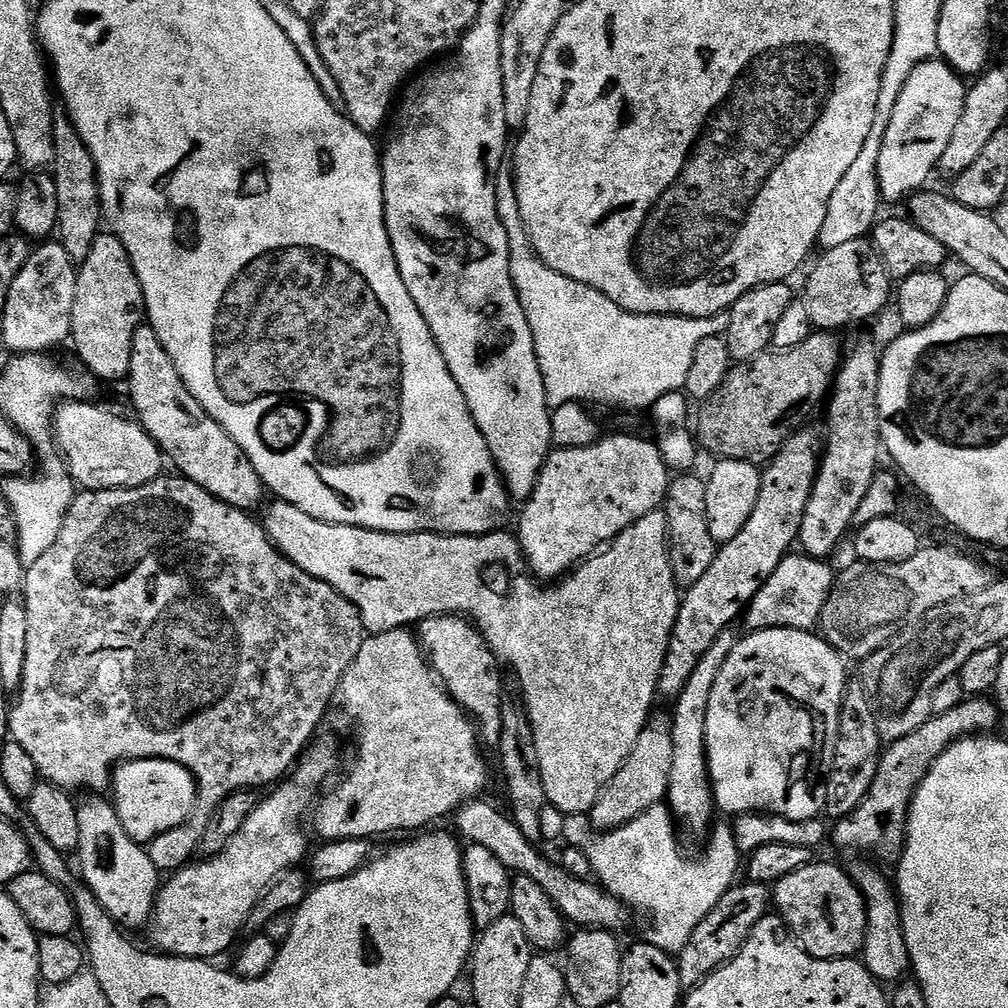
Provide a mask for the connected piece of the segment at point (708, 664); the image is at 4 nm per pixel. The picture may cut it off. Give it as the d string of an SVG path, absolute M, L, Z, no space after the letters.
M729 630L714 638L714 646L710 646L710 650L702 654L702 662L698 662L694 674L690 674L690 682L686 682L682 694L678 694L675 698L676 709L670 712L674 758L670 766L666 803L679 835L685 841L686 839L707 841L714 824L712 779L708 776L706 754L706 710L710 710L710 694L714 690L714 682L718 682L718 674L722 674L722 666L726 666L726 658L730 658L736 645L738 636L734 633L735 631Z

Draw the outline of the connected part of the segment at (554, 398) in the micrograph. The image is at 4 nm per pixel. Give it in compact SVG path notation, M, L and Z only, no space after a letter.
M509 146L499 157L500 172L494 176L496 205L498 218L502 218L502 226L506 226L506 238L510 242L510 274L522 302L526 322L530 322L530 330L534 334L536 361L542 370L549 409L597 400L600 404L617 404L620 408L648 410L658 402L658 398L681 391L686 374L690 374L690 366L694 363L694 350L698 350L698 342L702 342L702 338L727 333L730 326L728 313L720 312L716 316L639 316L610 302L606 294L550 270L550 266L536 257L522 222L522 213L518 211L518 194L512 173L514 152L515 149Z

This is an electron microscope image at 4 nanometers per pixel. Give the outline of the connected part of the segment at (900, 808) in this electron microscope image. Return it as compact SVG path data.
M965 698L961 704L954 706L954 710L946 710L946 714L933 716L931 720L918 726L914 734L906 734L906 738L898 738L898 742L887 745L881 751L878 774L874 774L870 794L862 798L862 806L858 806L854 814L835 821L836 829L833 832L831 829L830 840L844 852L851 848L856 852L869 852L873 861L881 865L895 865L904 853L904 843L908 837L908 812L912 808L912 800L933 762L957 740L991 733L992 727L1000 719L1002 713L991 699Z

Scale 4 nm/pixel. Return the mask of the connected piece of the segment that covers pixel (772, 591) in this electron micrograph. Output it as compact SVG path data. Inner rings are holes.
M789 554L783 562L766 578L762 590L742 612L742 624L748 627L749 633L761 632L763 628L793 628L810 632L820 628L822 610L832 593L837 573L832 572L831 563L815 560L813 556Z

